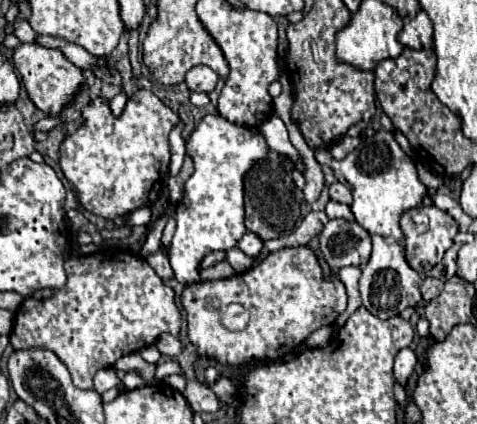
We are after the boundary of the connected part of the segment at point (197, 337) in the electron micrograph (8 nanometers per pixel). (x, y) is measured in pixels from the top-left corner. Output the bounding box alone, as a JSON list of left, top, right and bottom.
[180,245,348,369]

